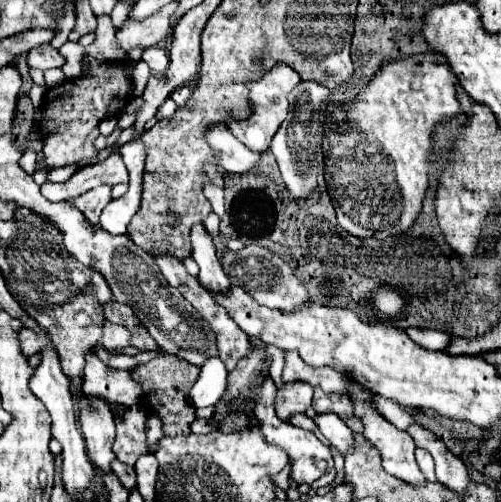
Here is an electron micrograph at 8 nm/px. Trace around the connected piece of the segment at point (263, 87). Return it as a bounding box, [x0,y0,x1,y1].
[227,64,301,152]

